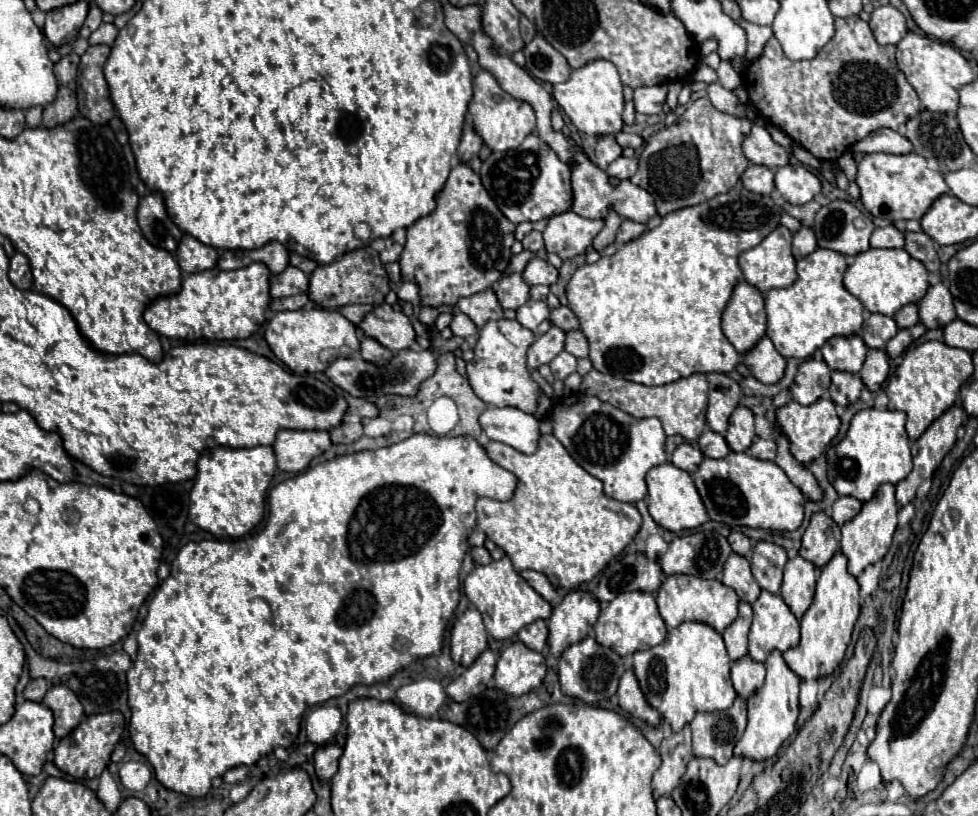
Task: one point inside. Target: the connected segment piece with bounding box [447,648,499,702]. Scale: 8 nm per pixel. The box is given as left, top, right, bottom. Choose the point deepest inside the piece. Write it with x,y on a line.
473,681

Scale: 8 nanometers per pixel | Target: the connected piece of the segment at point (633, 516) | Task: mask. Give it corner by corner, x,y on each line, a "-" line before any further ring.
553,434
539,438
535,454
523,454
507,444
489,442
485,450
493,462
517,476
517,488
505,502
479,498
477,526
511,558
513,568
543,572
551,584
567,590
589,582
633,540
641,526
639,510
603,494
603,484
585,472

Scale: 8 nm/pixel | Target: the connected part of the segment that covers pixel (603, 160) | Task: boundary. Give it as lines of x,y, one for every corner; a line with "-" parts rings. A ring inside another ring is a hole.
601,134
601,136
597,136
595,154
597,154
597,166
601,170
607,170
609,162
613,162
615,158
619,158
621,152
623,152
623,148
617,146
617,142
613,142
613,134

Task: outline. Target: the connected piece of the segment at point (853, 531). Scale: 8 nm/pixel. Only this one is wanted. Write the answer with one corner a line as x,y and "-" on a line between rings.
887,482
881,484
875,496
863,504
861,512
855,518
851,518
849,522
845,522
845,526
841,526
841,534
843,534
841,552
847,556
849,572
853,576
859,576
865,570
865,566
879,562
887,554
897,528
897,512
899,512
899,504
895,498
895,486

